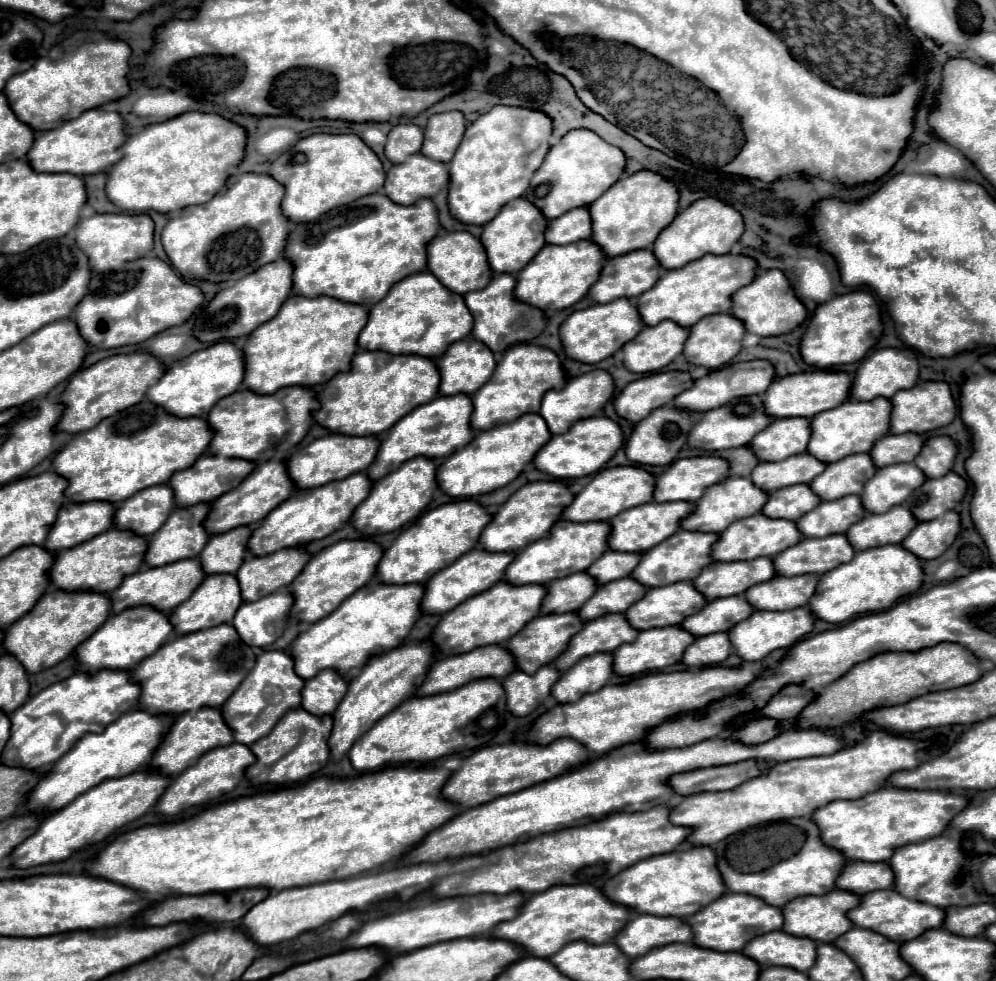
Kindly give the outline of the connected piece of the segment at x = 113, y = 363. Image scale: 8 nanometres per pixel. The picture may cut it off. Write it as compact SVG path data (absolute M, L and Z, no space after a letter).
M148 353L112 355L74 373L68 387L60 395L64 411L60 415L60 421L54 425L54 431L82 433L96 427L104 417L140 403L144 399L144 393L148 391L148 385L154 385L162 377L162 373L164 367L160 365L160 361Z

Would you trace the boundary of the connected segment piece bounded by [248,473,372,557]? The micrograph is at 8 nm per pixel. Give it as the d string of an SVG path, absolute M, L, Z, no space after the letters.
M354 473L346 479L332 481L322 487L292 491L292 497L288 497L288 501L272 509L272 513L268 513L268 517L264 517L264 521L252 531L252 537L248 539L248 551L254 557L264 557L278 549L302 547L310 541L324 539L326 535L334 533L336 529L340 529L350 521L352 509L356 509L356 505L364 501L370 487L372 481L364 477L364 473Z

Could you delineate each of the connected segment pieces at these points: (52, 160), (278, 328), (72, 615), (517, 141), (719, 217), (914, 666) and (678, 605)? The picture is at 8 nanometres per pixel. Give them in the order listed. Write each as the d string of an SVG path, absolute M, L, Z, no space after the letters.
M90 109L64 125L34 135L34 145L28 151L28 165L36 173L72 173L86 177L106 171L120 159L120 145L126 141L122 117L116 111Z
M290 295L276 317L266 321L248 335L244 353L244 381L246 389L268 395L282 387L314 387L348 369L358 345L358 333L368 321L368 311L362 305L344 303L334 297L300 297Z
M46 589L40 601L30 613L4 629L2 647L6 653L12 653L26 669L26 673L38 673L42 669L54 667L64 661L74 649L86 641L108 617L110 601L102 593L92 591L74 591L66 593L60 589Z
M496 105L466 127L460 147L448 163L448 209L450 217L466 225L486 225L502 205L522 197L530 185L534 171L542 165L550 149L552 121L548 115Z
M704 197L694 201L682 213L678 213L672 225L668 225L668 229L660 231L660 237L656 237L652 251L656 253L656 259L660 261L660 265L664 265L664 269L680 269L690 261L696 261L708 253L726 255L730 247L740 239L742 231L744 221L734 207L722 203L720 199Z
M944 641L944 645L934 645L932 649L920 649L920 653L880 653L868 661L862 661L860 665L854 665L844 677L824 687L820 695L802 711L800 727L836 729L858 719L864 711L902 705L930 691L970 685L980 677L980 659L970 649L964 649L964 645L948 641Z
M680 581L676 585L664 585L660 589L650 589L646 595L624 611L628 623L638 629L680 625L684 617L698 613L706 605L706 599L692 587L690 581Z

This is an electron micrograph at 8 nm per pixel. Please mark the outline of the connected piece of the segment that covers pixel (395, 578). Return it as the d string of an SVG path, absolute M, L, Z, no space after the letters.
M468 499L444 503L436 509L430 509L422 513L410 527L406 527L394 539L390 549L384 551L376 567L376 577L386 585L406 585L406 583L424 585L428 577L432 577L432 573L438 573L440 569L456 561L456 557L468 553L468 549L474 549L488 521L490 515L484 511L484 507Z

